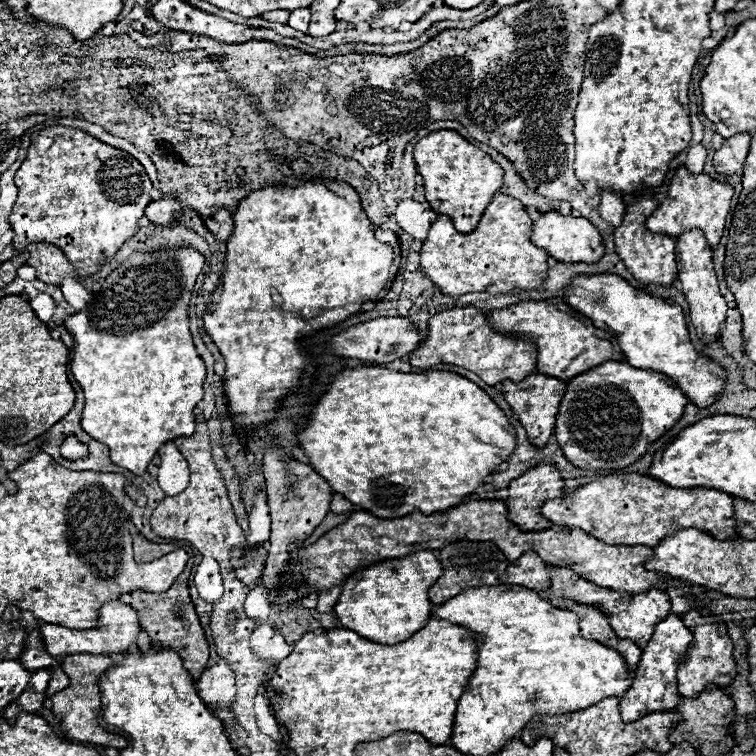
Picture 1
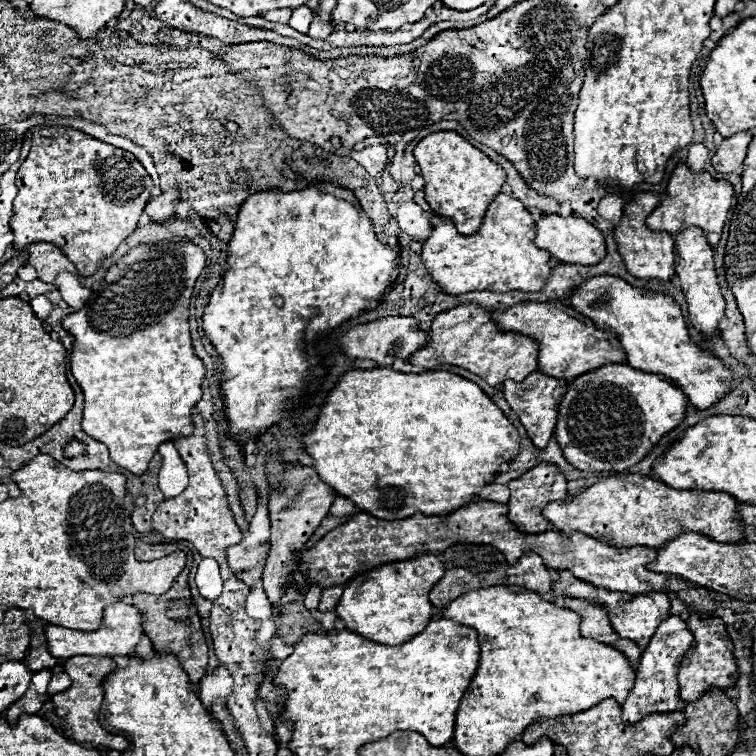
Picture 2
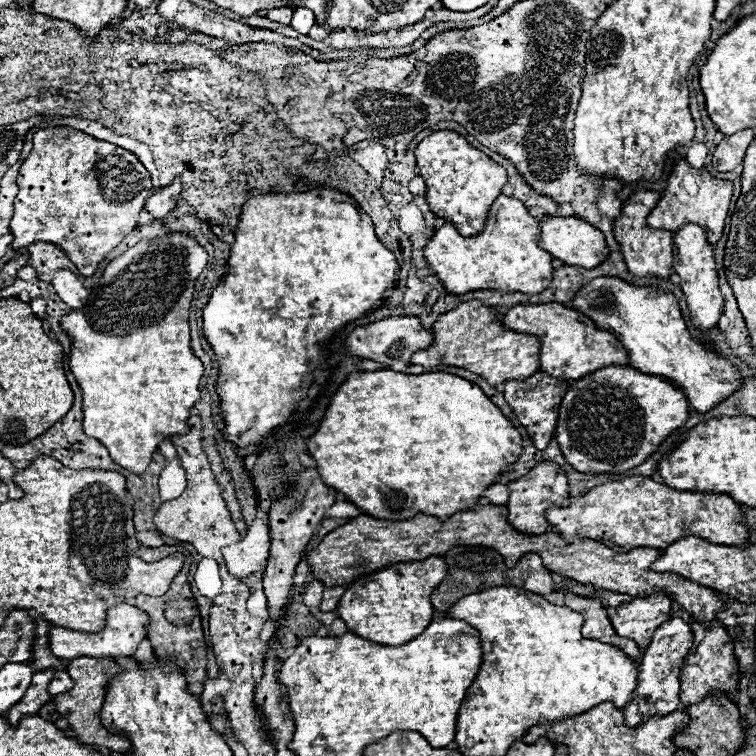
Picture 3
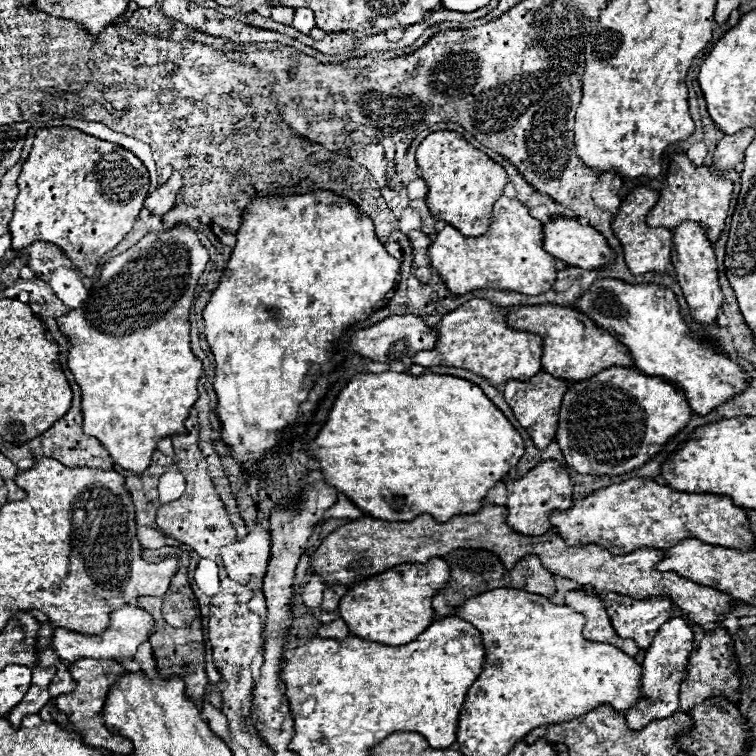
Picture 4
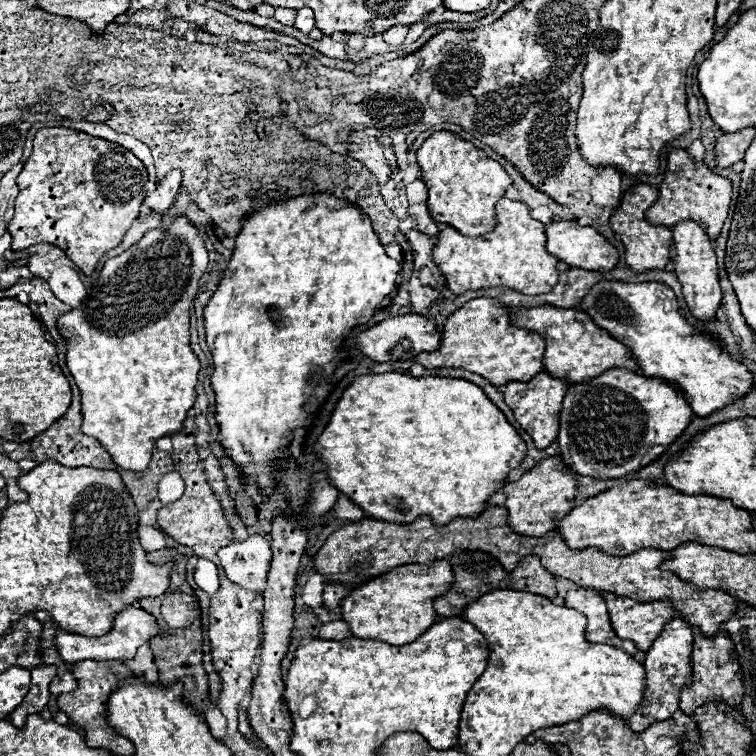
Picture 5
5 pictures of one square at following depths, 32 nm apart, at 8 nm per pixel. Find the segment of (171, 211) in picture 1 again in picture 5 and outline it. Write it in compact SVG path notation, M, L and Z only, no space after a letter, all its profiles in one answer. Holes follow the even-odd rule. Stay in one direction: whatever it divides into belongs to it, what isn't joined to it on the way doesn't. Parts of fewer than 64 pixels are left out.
M172 170L162 182L158 182L156 190L152 190L144 198L144 204L156 214L164 214L174 204L174 198L176 198L180 186L182 186L182 172Z

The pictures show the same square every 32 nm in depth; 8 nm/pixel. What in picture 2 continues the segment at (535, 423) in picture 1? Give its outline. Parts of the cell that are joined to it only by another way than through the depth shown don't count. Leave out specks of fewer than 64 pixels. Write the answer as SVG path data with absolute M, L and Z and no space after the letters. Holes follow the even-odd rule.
M532 372L524 382L512 382L512 380L504 382L506 402L518 414L522 426L528 430L528 436L536 448L544 448L554 434L558 406L560 406L564 392L566 392L566 386L568 386L566 380L558 380L558 378L540 374L540 372Z

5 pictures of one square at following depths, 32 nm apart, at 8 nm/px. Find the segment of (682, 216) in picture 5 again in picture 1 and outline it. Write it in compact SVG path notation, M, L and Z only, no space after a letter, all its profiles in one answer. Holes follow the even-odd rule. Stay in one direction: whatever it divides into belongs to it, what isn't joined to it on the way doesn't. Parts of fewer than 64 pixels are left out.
M678 168L668 188L668 198L646 220L646 228L656 234L668 234L672 238L678 238L682 232L688 232L692 228L700 228L706 234L708 246L714 250L722 238L732 196L734 188L730 184L716 182L708 174L690 174L686 168Z

